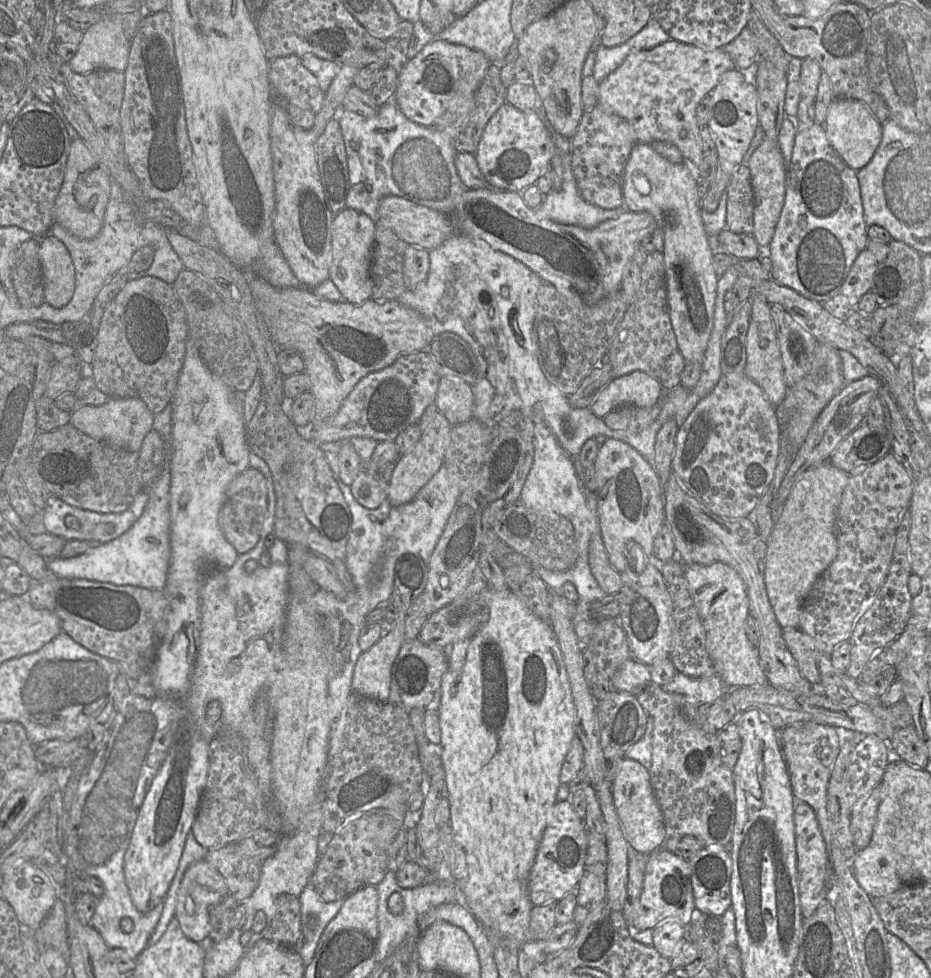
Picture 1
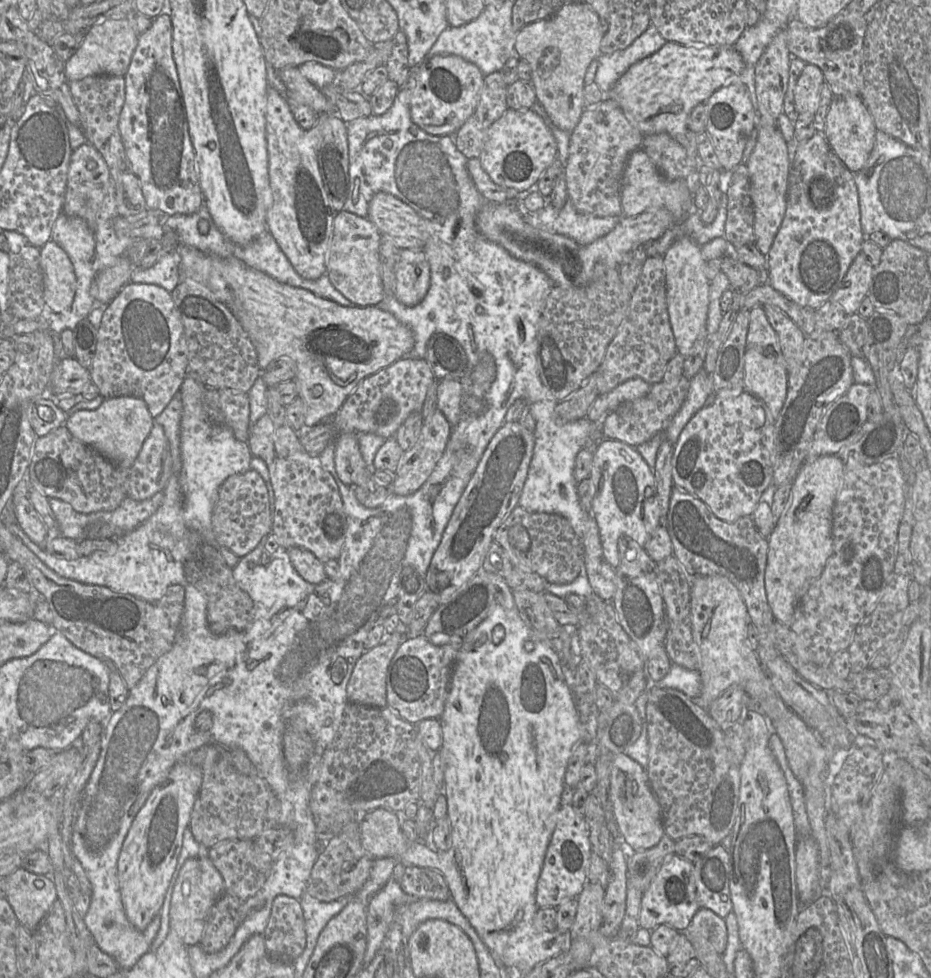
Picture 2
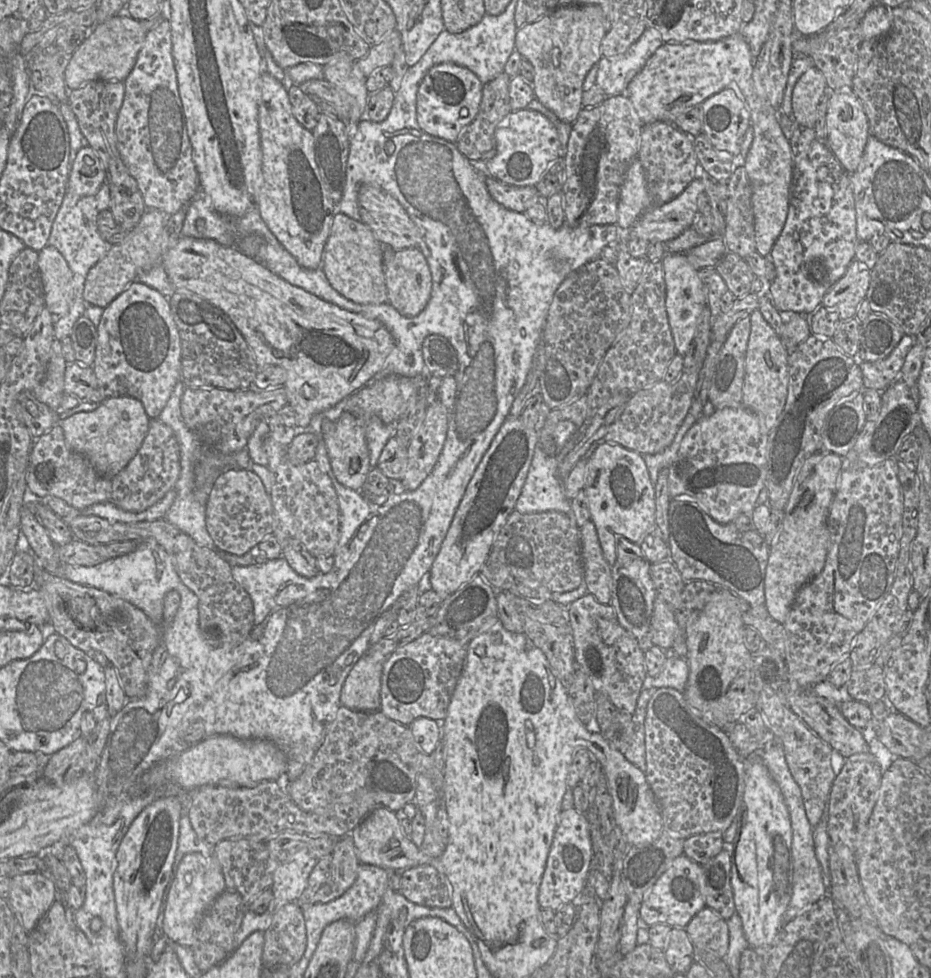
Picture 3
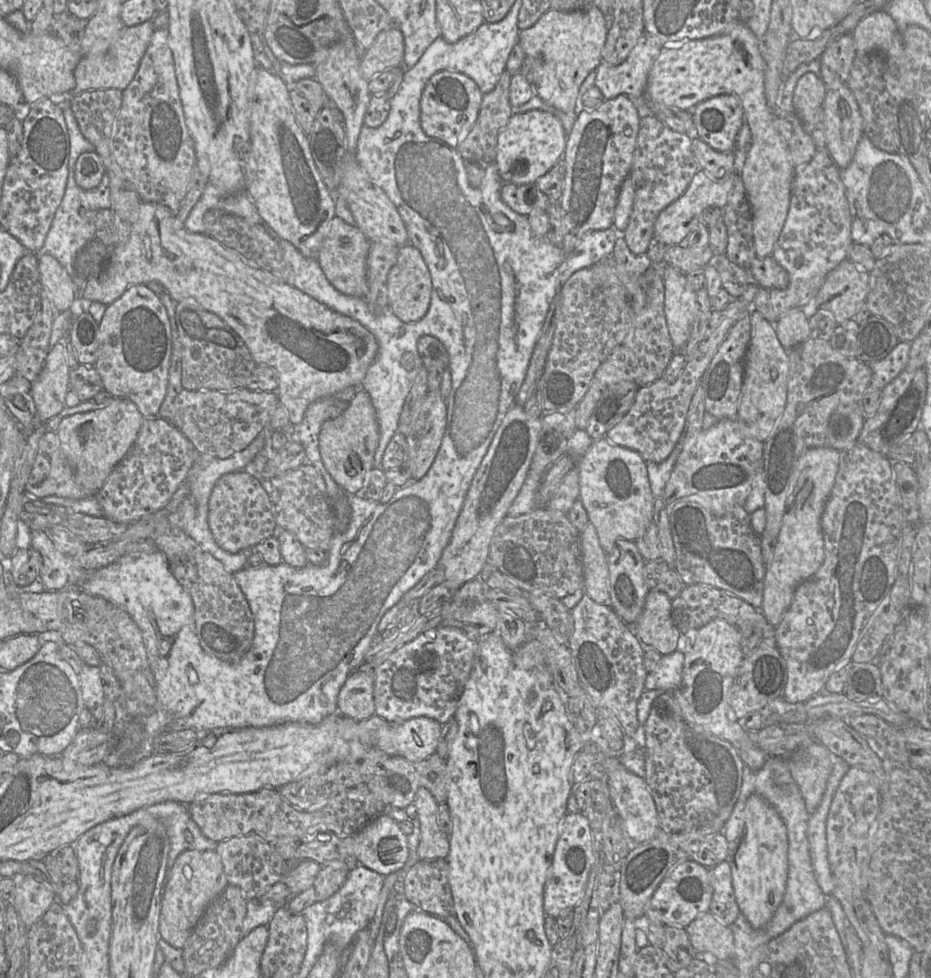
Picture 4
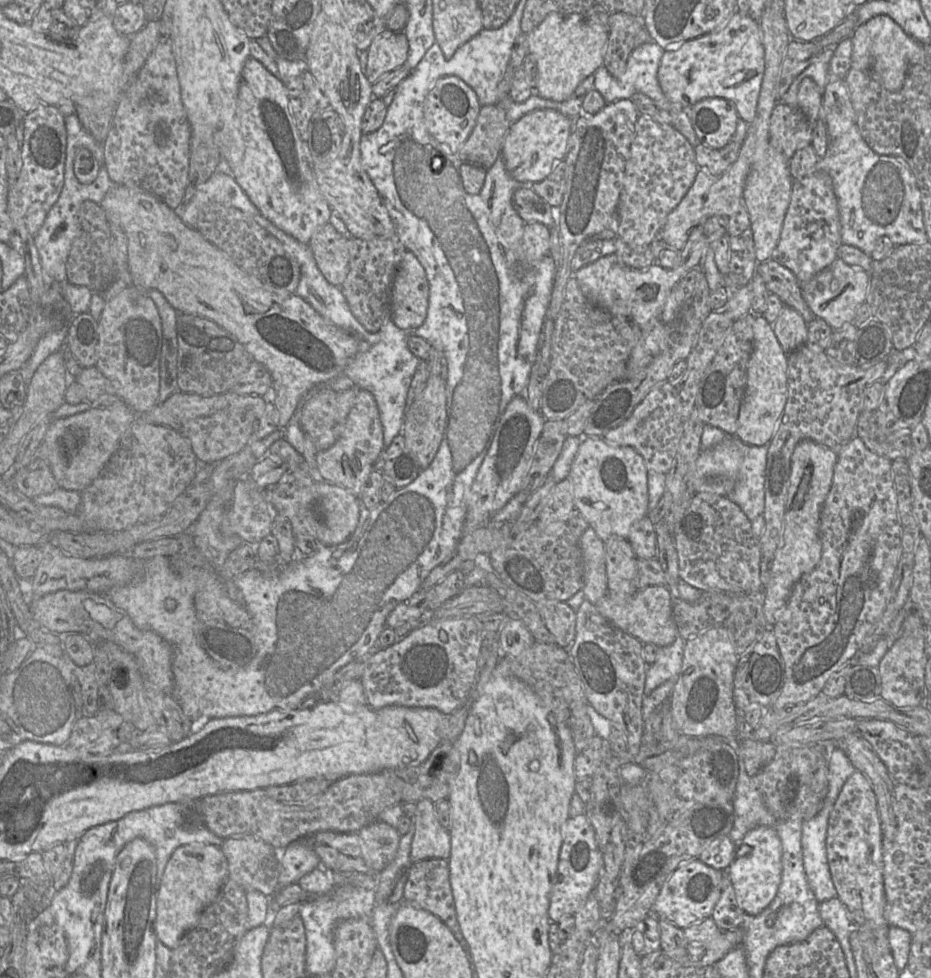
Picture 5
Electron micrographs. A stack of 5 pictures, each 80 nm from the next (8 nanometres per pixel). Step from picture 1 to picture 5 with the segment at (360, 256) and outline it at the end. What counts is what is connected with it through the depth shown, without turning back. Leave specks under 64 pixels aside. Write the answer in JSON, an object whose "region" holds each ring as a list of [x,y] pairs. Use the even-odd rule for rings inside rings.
{"region":[[[327,222],[312,235],[308,243],[324,278],[338,287],[343,284],[349,272],[349,237],[338,233]]]}

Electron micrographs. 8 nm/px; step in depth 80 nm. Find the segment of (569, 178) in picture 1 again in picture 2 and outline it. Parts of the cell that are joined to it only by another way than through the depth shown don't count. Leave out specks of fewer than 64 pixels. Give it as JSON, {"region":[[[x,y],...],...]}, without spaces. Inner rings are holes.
{"region":[[[569,199],[561,209],[556,209],[547,203],[541,210],[530,213],[523,211],[523,217],[535,228],[564,235],[582,246],[591,244],[608,234],[620,219],[579,213]]]}

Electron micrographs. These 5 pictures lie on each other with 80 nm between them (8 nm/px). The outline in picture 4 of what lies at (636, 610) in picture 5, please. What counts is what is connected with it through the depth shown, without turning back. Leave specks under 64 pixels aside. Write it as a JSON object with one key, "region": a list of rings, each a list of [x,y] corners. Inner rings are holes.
{"region":[[[650,589],[643,612],[632,629],[642,644],[668,655],[680,645],[684,637],[672,618],[672,601],[663,591]]]}

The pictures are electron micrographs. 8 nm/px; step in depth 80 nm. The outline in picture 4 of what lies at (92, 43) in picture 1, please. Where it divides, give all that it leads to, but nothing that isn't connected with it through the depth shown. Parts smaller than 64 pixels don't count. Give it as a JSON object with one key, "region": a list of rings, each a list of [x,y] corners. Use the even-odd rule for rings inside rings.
{"region":[[[152,20],[131,27],[123,26],[106,53],[84,55],[74,70],[75,87],[72,95],[87,90],[109,88],[123,92],[133,80],[154,31]]]}

